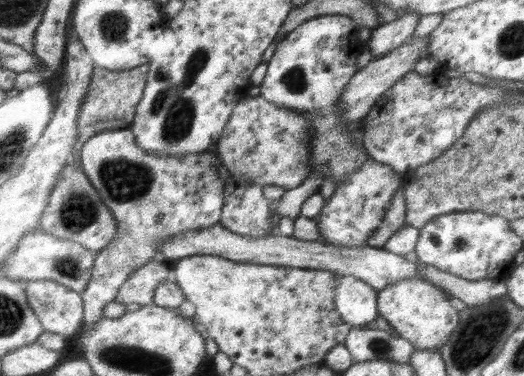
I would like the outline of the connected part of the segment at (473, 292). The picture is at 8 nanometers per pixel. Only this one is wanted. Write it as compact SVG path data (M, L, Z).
M414 254L406 257L416 264L419 278L442 288L454 298L460 298L470 308L494 302L497 298L502 298L507 294L507 286L504 280L470 281L436 266L426 264L426 262L418 260Z

